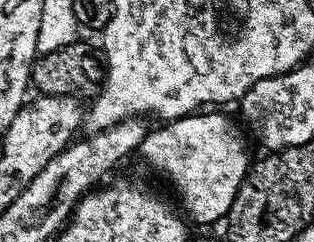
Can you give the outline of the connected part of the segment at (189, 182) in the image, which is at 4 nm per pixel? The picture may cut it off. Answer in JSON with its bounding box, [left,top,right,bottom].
[139,109,251,223]

